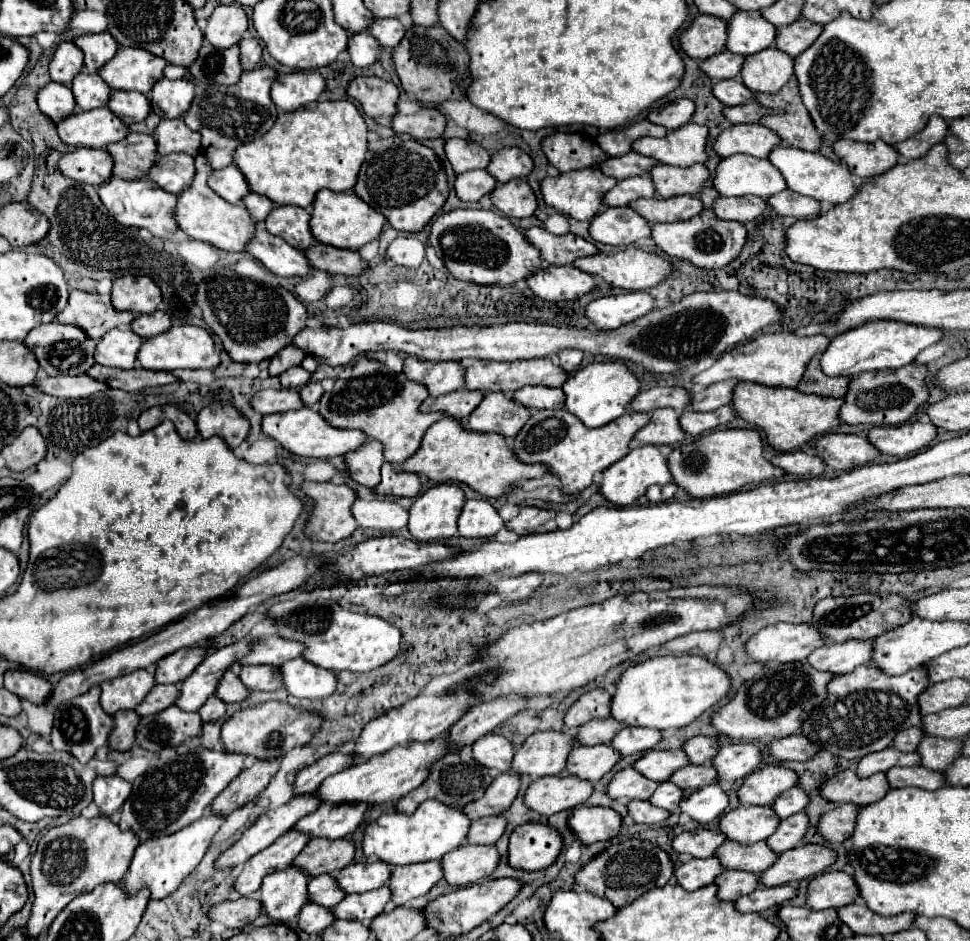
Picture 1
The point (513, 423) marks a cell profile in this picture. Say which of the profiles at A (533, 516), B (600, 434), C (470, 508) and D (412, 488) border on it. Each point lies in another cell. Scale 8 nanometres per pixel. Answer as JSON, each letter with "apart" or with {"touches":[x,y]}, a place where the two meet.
{"A":"apart","B":{"touches":[522,426]},"C":"apart","D":"apart"}

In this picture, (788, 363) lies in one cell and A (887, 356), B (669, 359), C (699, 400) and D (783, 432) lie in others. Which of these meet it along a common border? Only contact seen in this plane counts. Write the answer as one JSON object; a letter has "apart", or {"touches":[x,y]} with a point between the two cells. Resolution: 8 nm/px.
{"A":{"touches":[825,347]},"B":{"touches":[737,345]},"C":{"touches":[717,381]},"D":{"touches":[765,385]}}

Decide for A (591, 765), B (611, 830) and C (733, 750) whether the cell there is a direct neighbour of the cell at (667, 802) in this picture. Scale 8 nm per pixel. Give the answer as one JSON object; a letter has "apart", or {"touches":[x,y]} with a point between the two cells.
{"A":"apart","B":"apart","C":"apart"}

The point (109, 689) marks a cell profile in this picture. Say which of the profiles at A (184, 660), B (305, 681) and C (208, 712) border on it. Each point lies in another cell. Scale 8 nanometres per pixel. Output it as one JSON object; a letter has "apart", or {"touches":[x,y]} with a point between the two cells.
{"A":{"touches":[154,676]},"B":"apart","C":"apart"}

